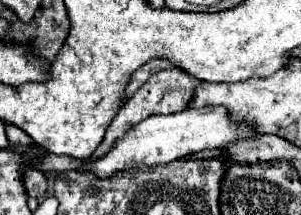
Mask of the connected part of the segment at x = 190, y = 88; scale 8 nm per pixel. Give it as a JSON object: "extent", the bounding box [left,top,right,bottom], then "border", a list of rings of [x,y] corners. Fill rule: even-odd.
{"extent":[85,67,199,161],"border":[[[173,67],[173,69],[163,69],[163,71],[155,73],[155,75],[151,75],[149,81],[143,83],[143,85],[135,91],[135,95],[123,103],[121,111],[117,113],[117,117],[115,117],[113,123],[109,125],[103,143],[97,147],[95,155],[89,157],[89,159],[85,159],[85,161],[97,159],[99,155],[103,157],[105,153],[109,153],[109,149],[113,147],[113,143],[117,141],[117,137],[125,135],[125,131],[131,129],[133,125],[137,125],[139,121],[143,121],[143,119],[147,119],[147,117],[151,117],[151,115],[171,115],[171,113],[179,113],[181,109],[187,109],[187,101],[193,97],[193,91],[195,91],[197,85],[199,85],[199,81],[195,81],[195,77],[189,77],[189,73],[185,73],[183,69],[177,69],[177,67]]]}

